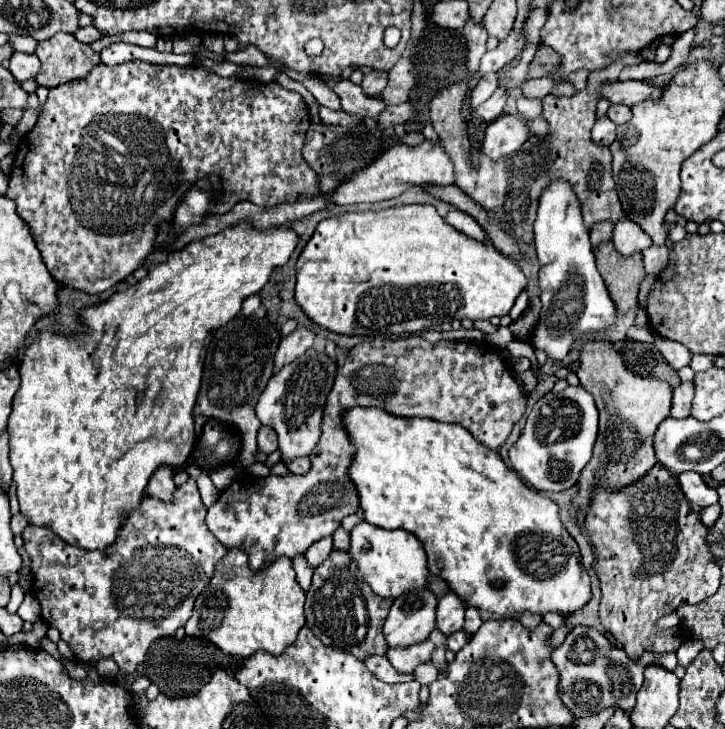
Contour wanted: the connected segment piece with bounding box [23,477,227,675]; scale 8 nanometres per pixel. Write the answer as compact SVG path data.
M189 477L185 485L175 489L173 503L143 497L141 505L123 523L117 543L105 551L77 549L61 541L53 531L29 525L23 531L23 543L31 557L33 595L41 605L41 619L59 629L61 639L73 649L79 661L89 663L89 659L111 657L125 675L135 673L157 637L173 635L187 623L197 595L205 589L205 581L211 581L217 563L227 555L227 549L209 533L205 515L207 507L201 501L197 481Z

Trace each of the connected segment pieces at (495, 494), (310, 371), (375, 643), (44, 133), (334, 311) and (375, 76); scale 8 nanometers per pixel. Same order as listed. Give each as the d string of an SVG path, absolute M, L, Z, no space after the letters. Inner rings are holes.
M353 407L341 415L343 427L355 447L355 457L347 469L353 481L363 519L381 529L405 529L425 547L429 569L441 573L469 607L497 615L511 613L571 613L591 599L589 575L581 565L575 539L559 521L559 507L549 497L527 487L509 469L497 451L481 445L461 425L431 419L407 419L377 407Z
M309 349L305 355L285 365L277 375L273 375L259 397L257 417L263 425L271 427L279 437L281 461L293 461L299 457L309 457L321 437L321 417L327 395L335 381L337 365L325 355Z
M331 551L329 557L315 569L311 589L307 591L305 615L307 627L325 643L337 651L355 655L365 661L369 655L385 655L387 641L383 637L383 623L391 609L393 599L373 595L371 587L363 581L357 565L345 551Z
M127 61L115 67L97 63L95 69L89 73L89 77L83 77L81 81L69 81L65 85L49 89L49 97L43 105L43 115L39 117L37 125L31 129L31 133L21 137L19 149L17 149L17 167L21 169L21 175L9 177L9 189L5 197L13 199L17 203L17 213L29 223L31 233L35 237L37 249L41 251L43 263L49 269L51 277L65 287L73 287L85 293L103 293L109 287L117 285L119 281L125 281L145 259L149 253L153 253L155 237L159 231L159 225L169 221L173 217L173 209L181 195L201 177L217 173L223 181L223 199L217 201L211 213L225 213L233 209L237 201L251 201L261 207L277 207L281 203L295 203L297 199L315 199L321 197L321 187L317 173L305 163L303 159L303 145L305 145L305 133L309 129L309 109L303 97L295 91L289 91L281 87L279 83L257 83L249 79L239 77L217 77L209 73L203 67L187 65L151 65L143 61Z
M429 203L423 205L399 205L399 207L391 207L391 209L383 209L383 211L349 211L349 213L341 213L337 217L329 217L323 219L313 237L309 239L309 243L305 245L303 253L297 259L295 265L297 271L297 287L295 287L295 301L297 305L303 309L303 313L317 323L323 329L329 329L333 333L339 335L359 335L359 337L383 337L383 335L393 335L393 337L403 337L403 335L417 335L423 333L427 329L439 329L441 325L447 325L451 321L461 321L461 319L491 319L491 317L503 317L511 311L515 297L527 287L527 277L521 273L521 269L507 259L505 255L501 255L489 241L481 243L475 239L469 239L467 235L459 233L457 229L453 229L449 223L445 223L445 219L437 213L437 209Z
M371 71L361 81L363 93L365 95L373 95L373 97L381 95L381 91L385 89L385 85L387 85L387 71Z

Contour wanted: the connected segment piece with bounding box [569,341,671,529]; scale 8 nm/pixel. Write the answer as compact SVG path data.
M587 341L581 351L581 367L577 371L581 385L595 397L599 409L599 437L593 449L591 463L581 471L577 481L577 493L571 499L571 517L583 529L585 515L591 507L591 499L597 487L605 487L609 493L621 491L633 485L639 477L645 477L657 463L653 453L653 435L657 425L669 417L671 409L671 385L657 379L645 379L631 373L621 355L601 341Z

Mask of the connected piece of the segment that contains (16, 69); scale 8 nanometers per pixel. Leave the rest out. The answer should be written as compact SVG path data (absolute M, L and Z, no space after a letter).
M13 53L11 55L11 67L9 71L13 73L15 79L27 81L37 75L39 69L39 59L37 55L27 55L27 53Z

